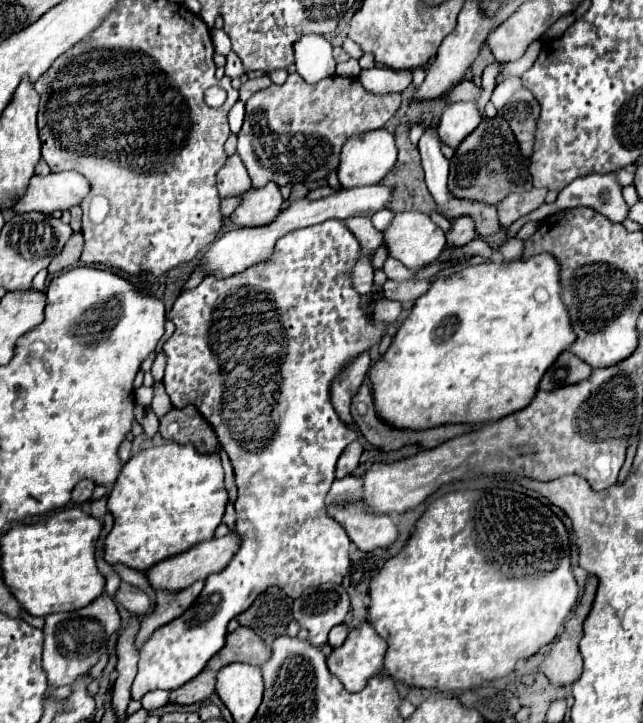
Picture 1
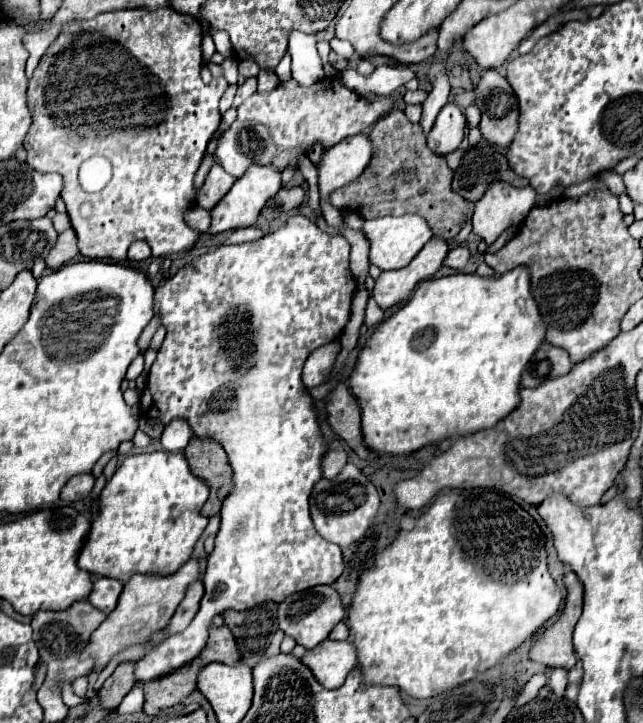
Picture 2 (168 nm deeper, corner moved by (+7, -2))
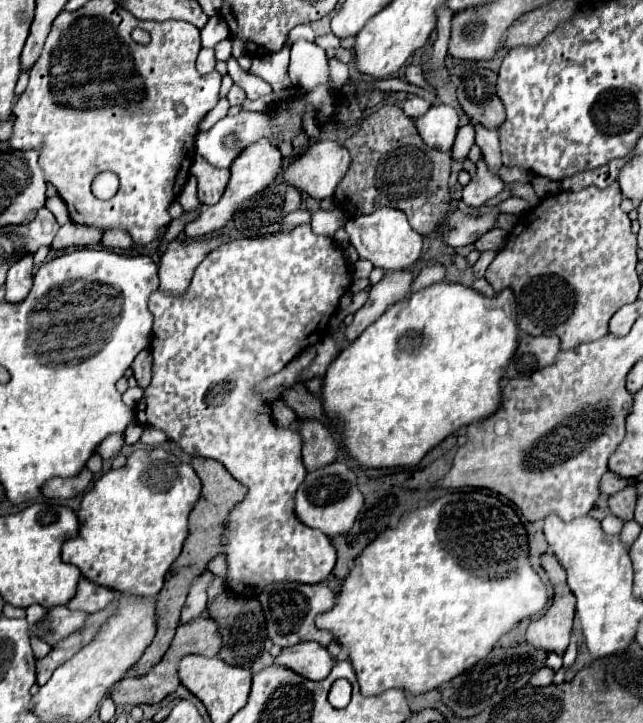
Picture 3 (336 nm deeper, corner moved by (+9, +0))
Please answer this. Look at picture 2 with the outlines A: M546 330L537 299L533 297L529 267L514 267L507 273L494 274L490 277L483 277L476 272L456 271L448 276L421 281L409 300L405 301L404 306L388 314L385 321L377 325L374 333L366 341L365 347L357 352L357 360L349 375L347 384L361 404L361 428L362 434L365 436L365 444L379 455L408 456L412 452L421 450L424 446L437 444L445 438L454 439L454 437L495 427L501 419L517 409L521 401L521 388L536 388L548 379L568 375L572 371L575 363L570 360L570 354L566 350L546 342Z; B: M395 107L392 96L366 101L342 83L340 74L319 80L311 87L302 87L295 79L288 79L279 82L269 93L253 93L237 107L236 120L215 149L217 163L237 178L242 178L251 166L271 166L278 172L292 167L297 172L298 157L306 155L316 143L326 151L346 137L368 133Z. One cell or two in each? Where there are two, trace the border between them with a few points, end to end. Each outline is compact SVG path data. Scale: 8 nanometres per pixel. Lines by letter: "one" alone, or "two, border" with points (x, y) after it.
A: two, border (546, 342), (535, 351), (531, 361), (523, 371), (520, 379), (521, 387)
B: one

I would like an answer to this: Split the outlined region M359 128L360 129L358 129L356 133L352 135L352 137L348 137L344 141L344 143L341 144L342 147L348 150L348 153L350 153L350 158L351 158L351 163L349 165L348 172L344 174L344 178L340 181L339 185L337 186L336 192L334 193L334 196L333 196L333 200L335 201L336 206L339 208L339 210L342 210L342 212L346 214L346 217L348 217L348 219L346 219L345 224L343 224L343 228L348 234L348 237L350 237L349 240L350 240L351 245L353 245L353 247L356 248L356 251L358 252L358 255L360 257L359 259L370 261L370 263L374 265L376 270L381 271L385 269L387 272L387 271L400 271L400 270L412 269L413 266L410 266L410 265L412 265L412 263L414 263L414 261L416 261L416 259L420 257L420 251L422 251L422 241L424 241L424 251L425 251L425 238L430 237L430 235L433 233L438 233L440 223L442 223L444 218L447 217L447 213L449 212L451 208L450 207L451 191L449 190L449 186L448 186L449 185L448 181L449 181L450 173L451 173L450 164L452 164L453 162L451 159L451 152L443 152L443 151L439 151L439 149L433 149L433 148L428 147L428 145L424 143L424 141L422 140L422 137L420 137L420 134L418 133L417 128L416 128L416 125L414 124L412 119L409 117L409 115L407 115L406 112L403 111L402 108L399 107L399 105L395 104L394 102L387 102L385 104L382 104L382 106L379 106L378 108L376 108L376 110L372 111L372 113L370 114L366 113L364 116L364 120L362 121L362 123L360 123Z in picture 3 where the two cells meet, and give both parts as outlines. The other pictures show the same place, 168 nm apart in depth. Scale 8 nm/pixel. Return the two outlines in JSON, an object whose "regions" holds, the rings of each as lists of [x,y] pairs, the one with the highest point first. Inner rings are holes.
{"regions":[[[[387,102],[372,113],[366,113],[359,128],[352,137],[348,137],[341,144],[350,153],[351,163],[333,196],[339,210],[342,210],[346,217],[354,218],[380,207],[391,207],[391,209],[403,211],[411,223],[412,229],[424,238],[438,233],[440,223],[447,217],[451,208],[451,191],[448,186],[451,173],[450,164],[453,162],[451,152],[428,147],[420,137],[416,125],[409,115],[394,102]]],[[[380,207],[370,213],[346,219],[343,228],[350,237],[351,245],[356,248],[359,259],[370,261],[376,270],[385,269],[387,272],[412,269],[410,265],[420,257],[422,241],[425,251],[425,238],[412,229],[406,214],[399,209]]]]}

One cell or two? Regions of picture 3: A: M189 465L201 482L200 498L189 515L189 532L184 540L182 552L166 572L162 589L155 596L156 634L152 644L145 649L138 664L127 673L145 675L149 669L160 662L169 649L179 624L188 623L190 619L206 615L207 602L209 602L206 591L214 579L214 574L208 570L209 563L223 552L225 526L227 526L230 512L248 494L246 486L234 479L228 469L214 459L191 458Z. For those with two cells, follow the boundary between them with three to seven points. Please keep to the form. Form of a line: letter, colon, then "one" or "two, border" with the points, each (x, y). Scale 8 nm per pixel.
A: two, border (207, 570), (191, 584), (187, 592), (180, 611), (181, 623)

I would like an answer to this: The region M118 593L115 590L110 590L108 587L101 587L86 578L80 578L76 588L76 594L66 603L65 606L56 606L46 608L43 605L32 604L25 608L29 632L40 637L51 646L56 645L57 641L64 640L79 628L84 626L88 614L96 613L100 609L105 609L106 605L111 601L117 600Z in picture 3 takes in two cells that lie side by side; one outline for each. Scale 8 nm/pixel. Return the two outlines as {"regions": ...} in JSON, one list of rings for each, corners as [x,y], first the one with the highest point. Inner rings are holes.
{"regions":[[[[80,578],[76,594],[65,605],[70,610],[96,613],[105,609],[111,601],[117,600],[118,593],[108,587],[101,587],[86,578]]],[[[38,604],[29,605],[25,611],[29,632],[51,646],[82,628],[89,614],[65,606],[46,608]]]]}

